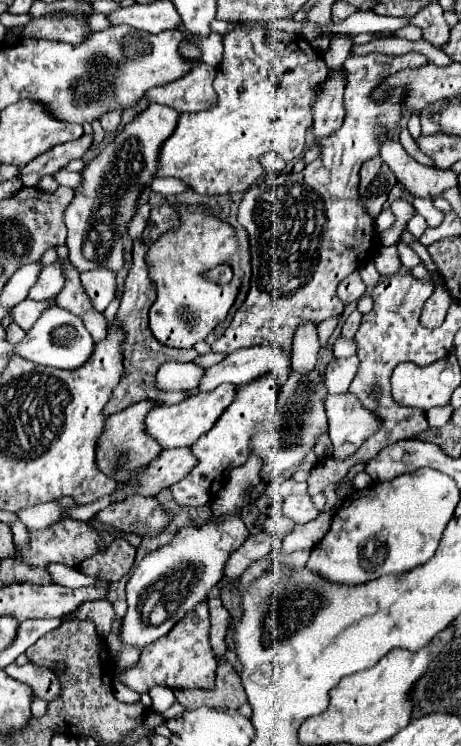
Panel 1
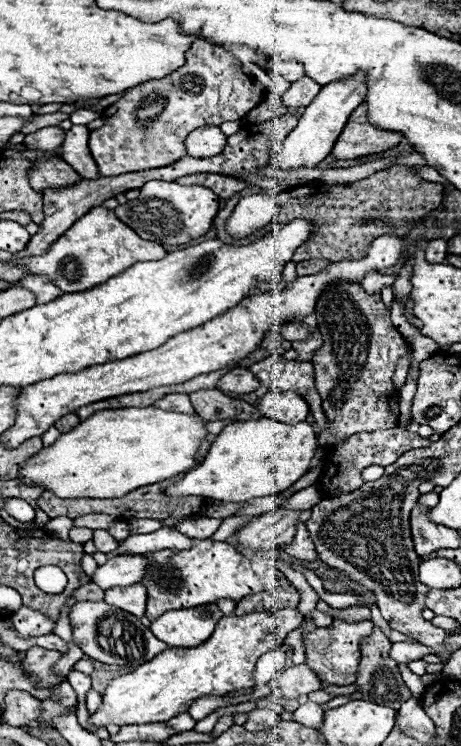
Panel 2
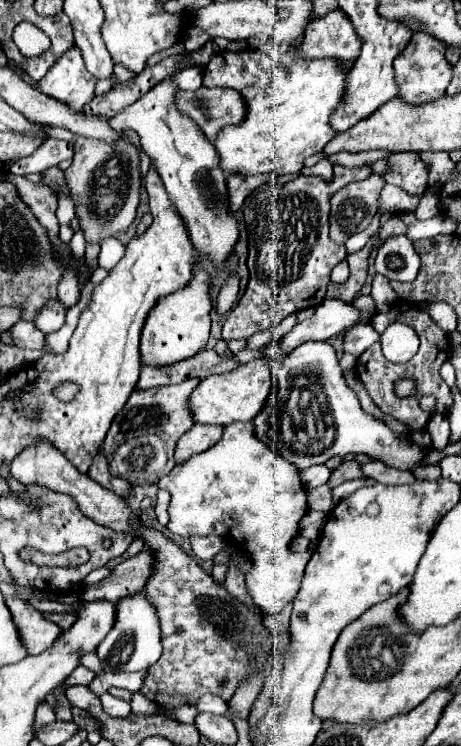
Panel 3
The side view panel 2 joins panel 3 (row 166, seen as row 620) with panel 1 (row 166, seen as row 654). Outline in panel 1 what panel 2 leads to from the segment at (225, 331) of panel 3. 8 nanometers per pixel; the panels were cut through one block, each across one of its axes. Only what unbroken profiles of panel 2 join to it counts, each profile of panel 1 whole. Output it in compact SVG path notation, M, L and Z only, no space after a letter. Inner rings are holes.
M378 52L366 56L348 56L346 58L346 90L344 90L344 108L346 120L336 134L328 136L328 140L320 140L322 154L306 164L306 168L298 174L272 174L266 176L262 182L252 186L238 210L238 222L248 230L250 246L252 246L252 284L248 298L244 300L242 308L236 310L230 326L212 344L212 352L230 354L238 348L248 346L280 346L282 350L290 352L292 338L298 326L312 322L320 324L332 316L340 316L344 310L342 300L336 296L336 286L362 264L368 262L380 250L380 238L376 234L374 218L366 212L364 204L360 202L360 166L368 158L380 152L378 132L392 132L400 126L402 118L402 90L394 90L392 98L386 102L370 100L370 92L390 74L404 70L404 68L420 68L428 62L428 58L420 52L408 52L402 56L384 56Z

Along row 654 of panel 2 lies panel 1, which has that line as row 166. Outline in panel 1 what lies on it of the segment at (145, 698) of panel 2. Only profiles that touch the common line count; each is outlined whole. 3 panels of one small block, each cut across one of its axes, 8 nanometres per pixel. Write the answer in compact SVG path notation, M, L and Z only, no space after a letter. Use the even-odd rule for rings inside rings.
M236 26L222 36L224 60L218 66L214 88L218 92L218 102L214 108L182 114L174 134L162 144L158 154L158 170L154 178L178 178L188 184L198 194L220 196L232 192L246 192L260 176L260 156L266 152L276 152L286 162L302 156L306 132L312 128L312 104L314 88L328 78L326 62L312 50L312 46L298 34L270 32L268 26Z

